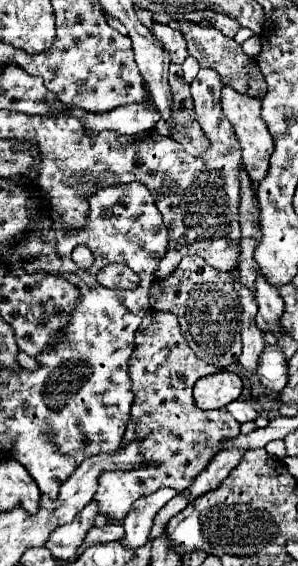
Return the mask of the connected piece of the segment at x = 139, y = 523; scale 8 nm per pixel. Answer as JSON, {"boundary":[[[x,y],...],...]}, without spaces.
{"boundary":[[[158,488],[156,492],[138,498],[130,512],[126,514],[126,518],[122,520],[122,526],[126,530],[126,536],[122,538],[122,544],[128,544],[128,548],[140,548],[146,544],[150,528],[152,528],[152,520],[154,514],[170,500],[178,494],[178,490],[174,488]]]}

